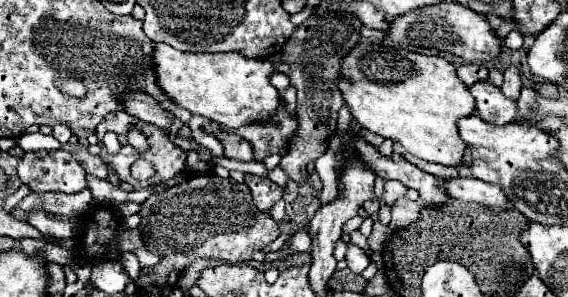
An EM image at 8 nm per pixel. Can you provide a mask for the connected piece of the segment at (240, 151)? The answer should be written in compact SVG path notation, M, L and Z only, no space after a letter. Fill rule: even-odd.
M205 123L203 129L211 135L215 135L221 145L225 147L225 157L231 157L231 159L239 159L239 161L251 161L253 159L253 149L251 149L251 143L247 143L245 139L239 139L235 137L233 133L227 133L227 131L219 131L217 129L217 123Z

